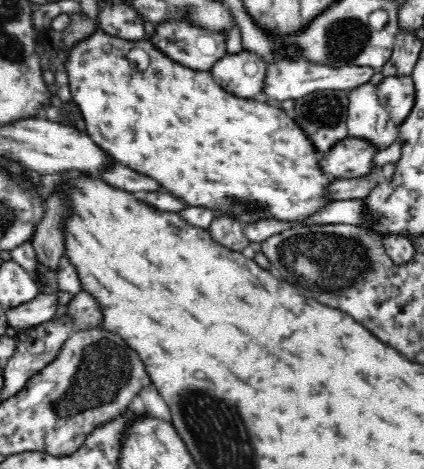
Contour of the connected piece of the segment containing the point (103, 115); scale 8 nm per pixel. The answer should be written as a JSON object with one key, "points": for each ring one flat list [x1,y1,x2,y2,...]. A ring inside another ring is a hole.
{"points":[[96,31,93,35,79,41,71,47,65,68,69,78,69,87,72,94,72,100,79,106,86,127,86,132,90,138,105,152,118,163,133,169,133,171,145,175,147,178,155,179,155,182,161,186,162,191,168,192,169,195,184,201,187,207,207,207,213,209,215,215,231,215,239,220,241,224,251,224,261,221,261,219,275,219,277,222,289,222,291,224,303,224,307,222,317,211,321,211,325,205,331,203,330,186,336,177,328,175,321,168,320,161,323,154,315,148,313,140,307,136,307,133,297,125,281,106,271,107,267,103,259,103,255,99,239,99,227,91,223,91,219,85,215,85,213,77,207,71,189,71,189,67,181,67,179,63,173,63,167,55,163,55,149,39,141,41,129,41,117,36,106,34,105,32],[131,49,143,49,149,53,149,67,147,71,133,71,129,67,127,53]]}

